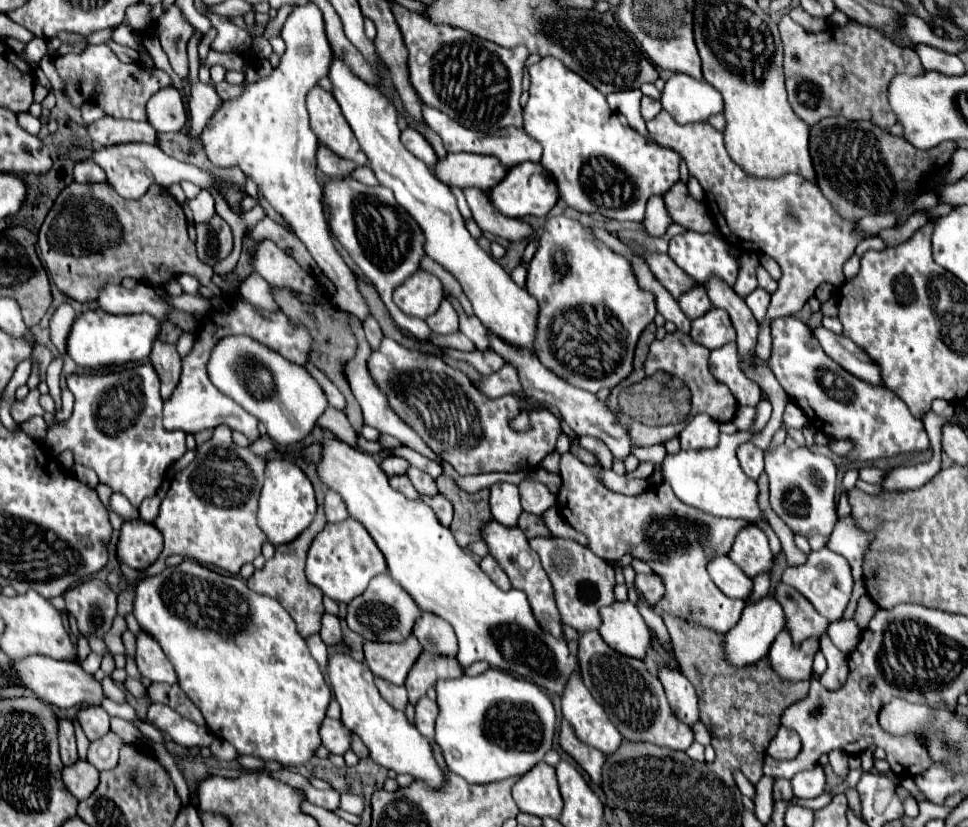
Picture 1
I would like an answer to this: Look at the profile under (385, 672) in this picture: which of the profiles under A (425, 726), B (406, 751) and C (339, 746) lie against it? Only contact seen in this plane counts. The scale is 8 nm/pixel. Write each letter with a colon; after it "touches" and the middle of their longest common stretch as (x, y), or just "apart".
A: apart
B: touches (369, 669)
C: apart

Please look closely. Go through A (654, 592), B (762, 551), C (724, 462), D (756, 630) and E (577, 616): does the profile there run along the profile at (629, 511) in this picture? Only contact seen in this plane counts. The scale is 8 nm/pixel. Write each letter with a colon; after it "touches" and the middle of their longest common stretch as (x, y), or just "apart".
A: touches (663, 583)
B: touches (734, 537)
C: touches (700, 509)
D: touches (737, 620)
E: touches (597, 554)

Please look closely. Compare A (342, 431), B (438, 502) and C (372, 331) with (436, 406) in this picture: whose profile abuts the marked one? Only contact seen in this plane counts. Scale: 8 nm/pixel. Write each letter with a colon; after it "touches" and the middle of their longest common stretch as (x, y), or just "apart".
A: apart
B: apart
C: touches (378, 343)

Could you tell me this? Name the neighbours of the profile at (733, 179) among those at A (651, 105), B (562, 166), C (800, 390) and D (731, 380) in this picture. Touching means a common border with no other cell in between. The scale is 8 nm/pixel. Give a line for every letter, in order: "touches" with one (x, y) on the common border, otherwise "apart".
A: touches (654, 117)
B: touches (669, 148)
C: touches (771, 352)
D: touches (751, 378)

